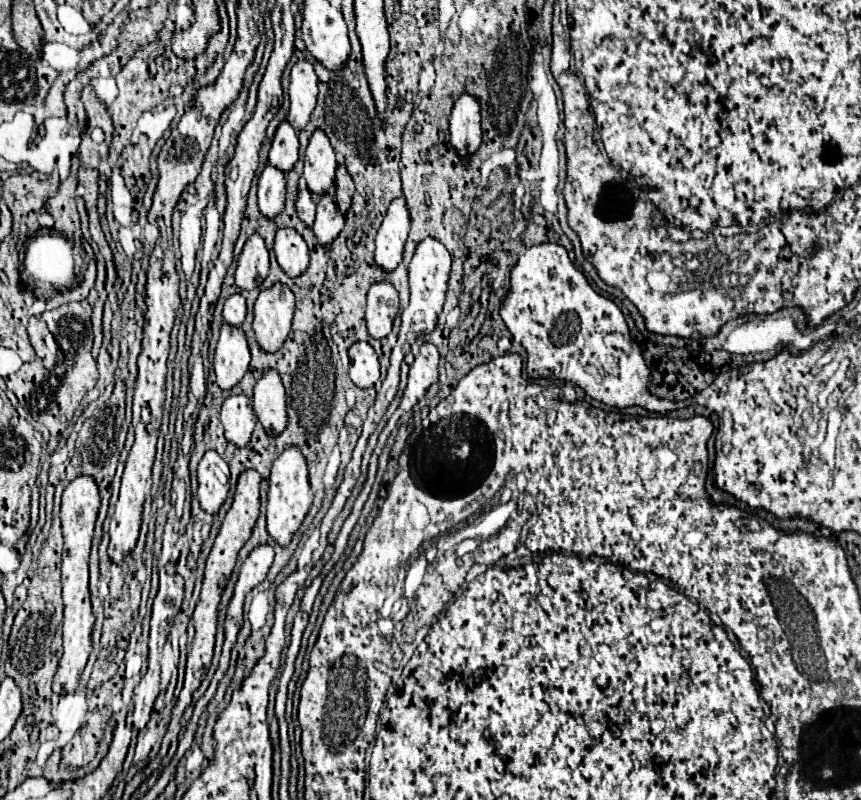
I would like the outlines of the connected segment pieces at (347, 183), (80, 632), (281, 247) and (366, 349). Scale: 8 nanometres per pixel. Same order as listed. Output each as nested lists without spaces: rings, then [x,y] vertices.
[[[339,164],[339,166],[337,166],[337,176],[335,176],[335,200],[337,200],[337,206],[339,206],[339,210],[341,210],[343,214],[349,210],[353,192],[355,192],[353,178],[349,176],[345,164]]]
[[[77,476],[67,484],[63,492],[63,504],[61,504],[61,524],[63,524],[63,538],[65,538],[65,554],[63,554],[63,566],[61,566],[63,604],[65,604],[63,656],[59,660],[59,668],[53,680],[53,692],[59,692],[59,694],[69,694],[77,688],[79,676],[93,650],[91,632],[95,624],[95,614],[91,608],[91,594],[89,594],[89,552],[91,552],[91,540],[93,540],[99,506],[101,506],[101,494],[93,476]]]
[[[279,228],[275,234],[275,254],[285,274],[299,276],[309,266],[309,250],[295,228]]]
[[[355,342],[349,348],[349,376],[355,386],[369,388],[379,382],[379,358],[369,342]]]

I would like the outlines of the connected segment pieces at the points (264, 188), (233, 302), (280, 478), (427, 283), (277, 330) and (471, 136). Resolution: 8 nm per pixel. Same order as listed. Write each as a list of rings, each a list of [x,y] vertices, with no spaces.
[[[267,162],[257,180],[257,186],[259,186],[257,196],[261,214],[267,218],[277,216],[285,206],[285,172],[273,168],[273,164]]]
[[[239,292],[237,294],[231,294],[225,302],[225,308],[223,308],[223,318],[231,324],[231,326],[241,326],[243,320],[245,320],[245,296],[241,296]]]
[[[287,446],[283,454],[273,460],[271,476],[269,476],[269,502],[267,502],[267,532],[277,544],[287,546],[291,542],[293,532],[301,526],[307,510],[313,502],[313,492],[309,484],[309,470],[305,464],[305,456],[297,446]]]
[[[427,236],[417,244],[417,250],[413,254],[413,260],[409,264],[409,288],[411,288],[411,300],[409,306],[401,314],[401,332],[399,332],[399,342],[413,342],[415,336],[421,332],[431,332],[435,328],[437,316],[443,308],[445,302],[445,292],[447,292],[447,280],[449,280],[449,270],[451,270],[451,256],[447,248],[437,240]]]
[[[273,284],[259,294],[255,302],[253,330],[259,346],[265,352],[275,352],[285,342],[291,330],[291,318],[295,310],[295,296],[289,286]]]
[[[461,94],[451,114],[451,144],[459,154],[471,154],[481,144],[481,104],[477,96]]]

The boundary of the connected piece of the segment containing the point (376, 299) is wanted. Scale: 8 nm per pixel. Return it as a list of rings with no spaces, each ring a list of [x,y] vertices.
[[[389,282],[371,284],[367,292],[365,322],[373,338],[385,338],[391,332],[393,320],[399,310],[399,294]]]

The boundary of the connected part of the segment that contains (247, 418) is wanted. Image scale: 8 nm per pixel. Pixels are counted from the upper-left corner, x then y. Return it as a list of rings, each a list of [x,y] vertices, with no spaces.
[[[245,394],[225,398],[221,406],[221,422],[225,426],[227,442],[235,446],[245,446],[255,428],[255,412],[251,398]]]

